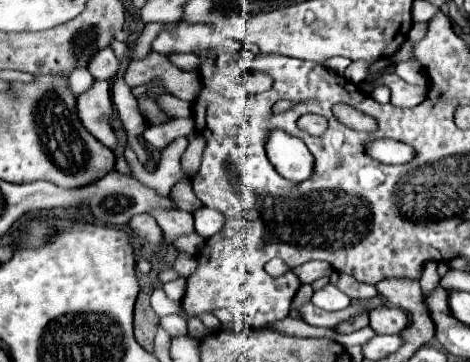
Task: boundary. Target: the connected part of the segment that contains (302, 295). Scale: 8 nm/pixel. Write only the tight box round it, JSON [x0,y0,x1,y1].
[291,285,313,319]

